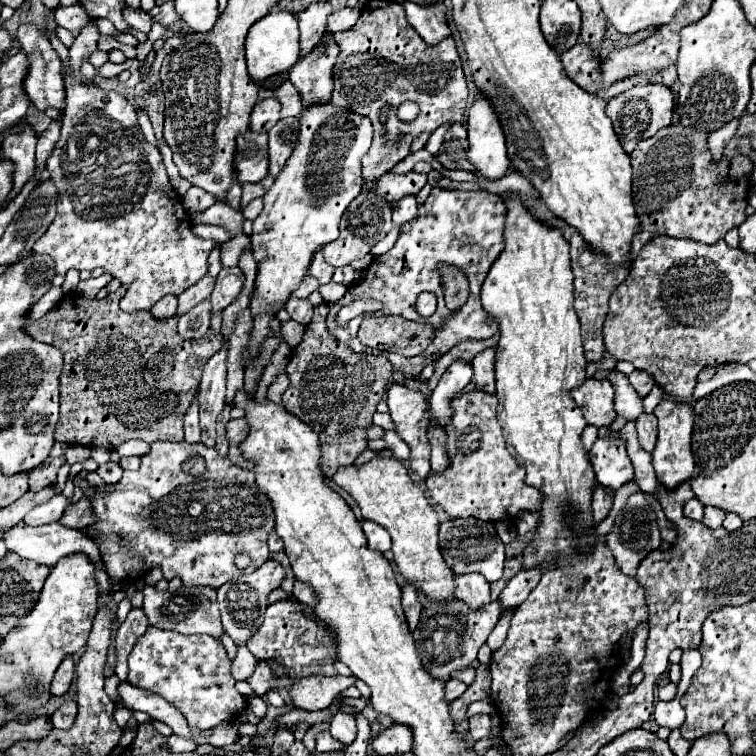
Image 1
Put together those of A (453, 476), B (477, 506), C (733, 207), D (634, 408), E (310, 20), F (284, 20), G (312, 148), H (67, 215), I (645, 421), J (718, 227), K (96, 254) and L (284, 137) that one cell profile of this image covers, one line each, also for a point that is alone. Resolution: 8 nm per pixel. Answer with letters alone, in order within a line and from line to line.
A B
C J
D
E
F
G
H K
I
L

